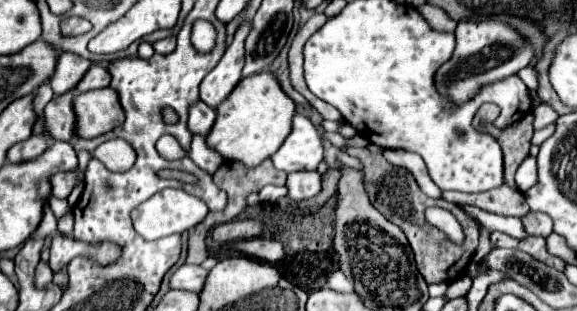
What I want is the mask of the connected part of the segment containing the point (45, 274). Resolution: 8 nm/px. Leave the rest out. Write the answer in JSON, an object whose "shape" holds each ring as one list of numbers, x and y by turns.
{"shape":[[40,263,40,265,36,267,36,279,34,279,34,283,36,283,38,287,46,287,50,281,52,281,52,271,50,271,50,267,48,267,46,263]]}

